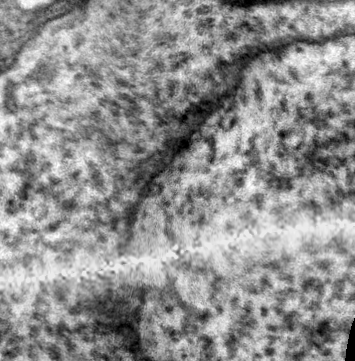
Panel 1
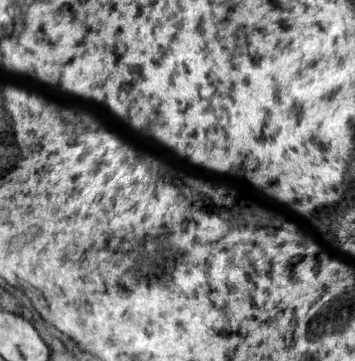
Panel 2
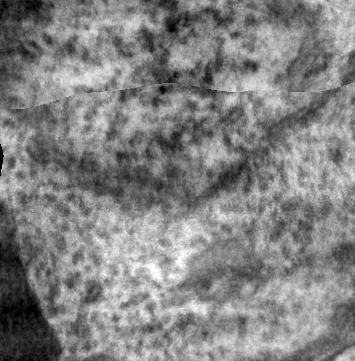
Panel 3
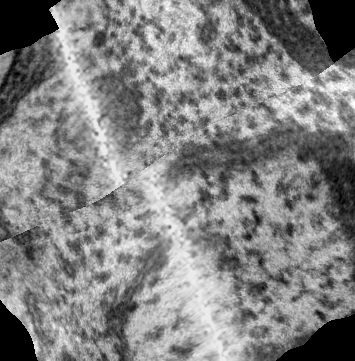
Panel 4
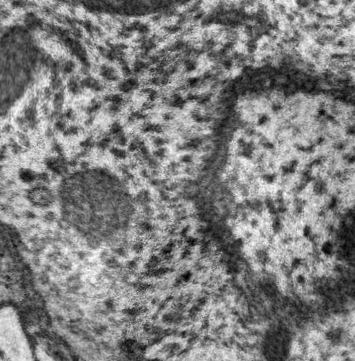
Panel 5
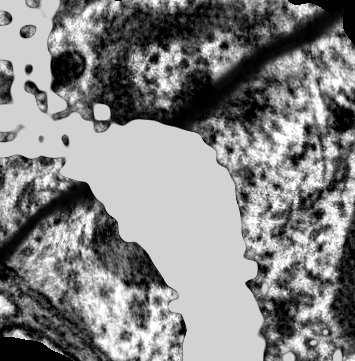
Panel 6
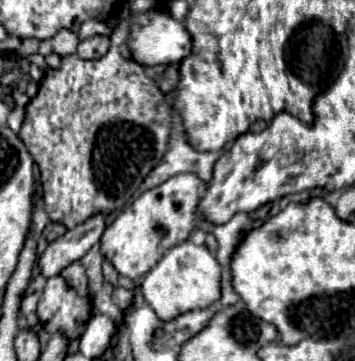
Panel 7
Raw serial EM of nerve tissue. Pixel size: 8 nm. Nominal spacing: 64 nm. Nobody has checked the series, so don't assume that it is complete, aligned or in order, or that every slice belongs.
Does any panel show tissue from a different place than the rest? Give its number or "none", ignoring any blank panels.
7

